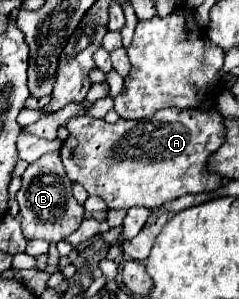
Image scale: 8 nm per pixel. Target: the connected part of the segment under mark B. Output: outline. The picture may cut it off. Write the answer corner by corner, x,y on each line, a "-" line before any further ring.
59,152
43,154
39,160
31,162
23,174
21,190
17,192
17,202
21,208
21,228
25,238
41,238
47,242
59,242
71,232
75,232
83,220
83,206
75,202
71,194
73,182
67,178

